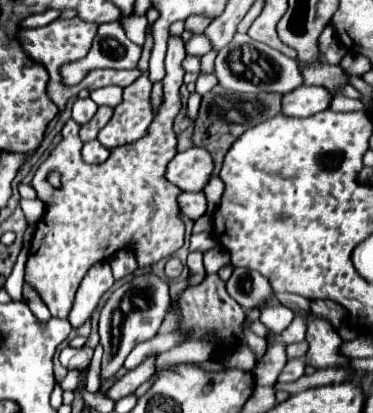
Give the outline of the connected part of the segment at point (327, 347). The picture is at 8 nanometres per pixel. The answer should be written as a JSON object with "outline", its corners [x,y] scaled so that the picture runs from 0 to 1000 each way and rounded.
{"outline":[[[836,755],[820,765],[820,823],[831,833],[831,847],[820,857],[820,881],[842,891],[890,891],[890,886],[922,886],[933,872],[906,857],[917,818],[895,799],[895,789],[842,765]]]}

